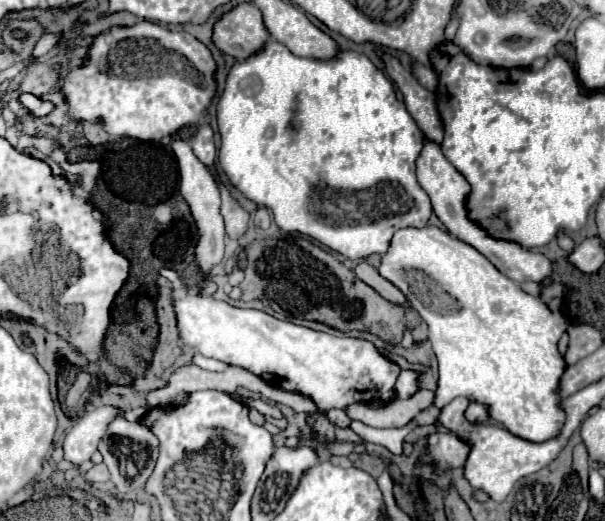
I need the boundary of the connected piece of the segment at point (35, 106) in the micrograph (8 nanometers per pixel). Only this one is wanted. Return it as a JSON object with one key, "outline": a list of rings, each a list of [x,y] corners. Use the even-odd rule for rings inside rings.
{"outline":[[[22,94],[18,100],[20,100],[34,116],[40,116],[40,118],[44,118],[44,116],[52,110],[52,104],[50,104],[50,102],[44,102],[44,100],[40,100],[40,98],[32,96],[32,94]]]}

